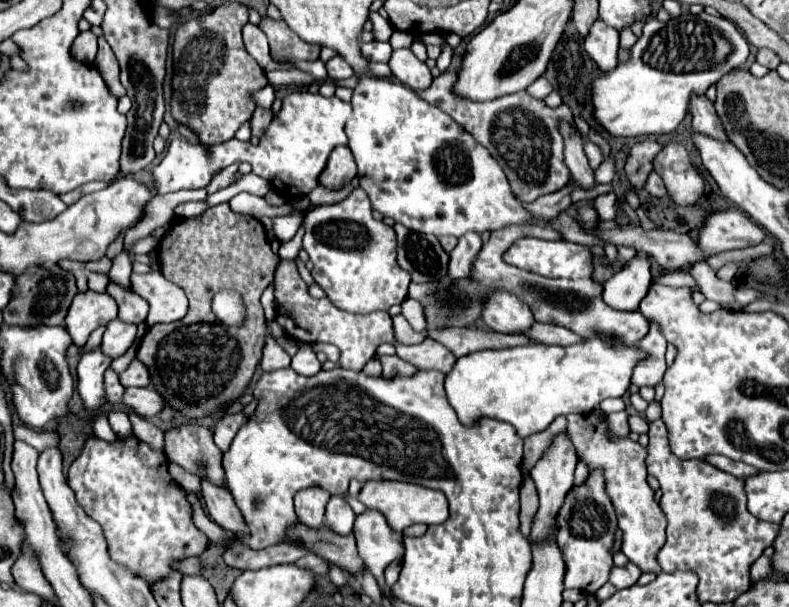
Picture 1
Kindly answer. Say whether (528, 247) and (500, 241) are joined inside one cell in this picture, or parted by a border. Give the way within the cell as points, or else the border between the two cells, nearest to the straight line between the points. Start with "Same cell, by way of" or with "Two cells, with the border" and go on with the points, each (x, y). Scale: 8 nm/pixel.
Two cells, with the border (562, 238), (560, 240), (543, 240), (535, 237), (524, 237), (514, 241), (506, 249), (502, 257), (508, 265), (537, 273), (545, 278), (573, 279)

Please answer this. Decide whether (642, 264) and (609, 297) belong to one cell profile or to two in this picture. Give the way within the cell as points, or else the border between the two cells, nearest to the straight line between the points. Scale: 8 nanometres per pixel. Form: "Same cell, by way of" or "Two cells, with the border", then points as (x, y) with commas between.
Same cell, by way of (637, 284), (620, 286)

